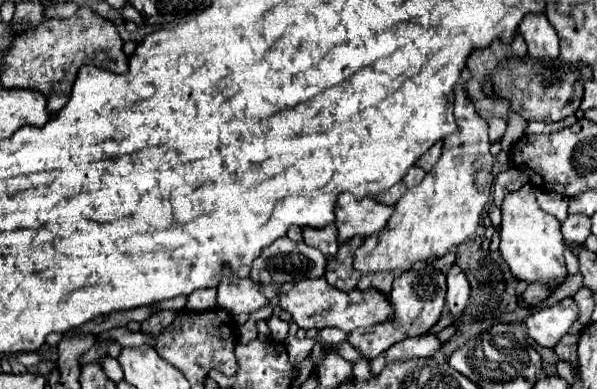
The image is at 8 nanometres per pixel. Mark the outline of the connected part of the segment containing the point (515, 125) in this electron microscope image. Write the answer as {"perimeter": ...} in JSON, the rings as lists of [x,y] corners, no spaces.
{"perimeter":[[[514,111],[508,113],[508,129],[506,129],[504,137],[502,137],[502,149],[504,151],[510,151],[512,145],[524,135],[524,125],[526,125],[526,119],[524,117],[520,117]]]}

